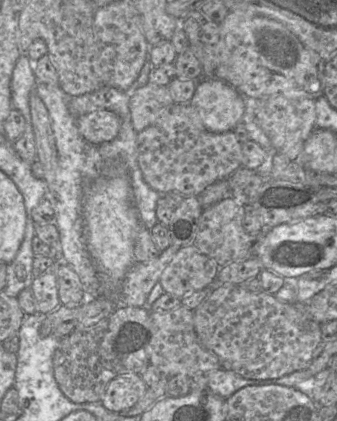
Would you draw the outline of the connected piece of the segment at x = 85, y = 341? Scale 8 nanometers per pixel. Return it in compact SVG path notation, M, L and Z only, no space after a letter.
M118 306L109 316L88 329L74 329L61 338L53 355L53 375L62 393L72 402L100 402L109 382L125 374L140 374L148 363L147 347L151 338L150 311L147 307Z

